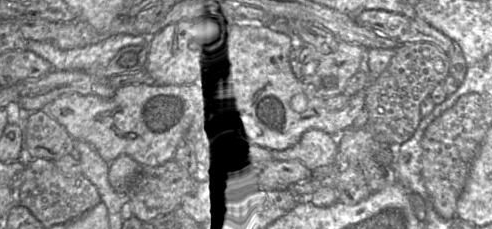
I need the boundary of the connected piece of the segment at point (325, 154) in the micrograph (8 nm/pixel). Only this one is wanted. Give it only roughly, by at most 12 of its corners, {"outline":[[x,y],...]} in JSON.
{"outline":[[312,129],[275,161],[300,161],[314,171],[336,163],[337,145]]}

